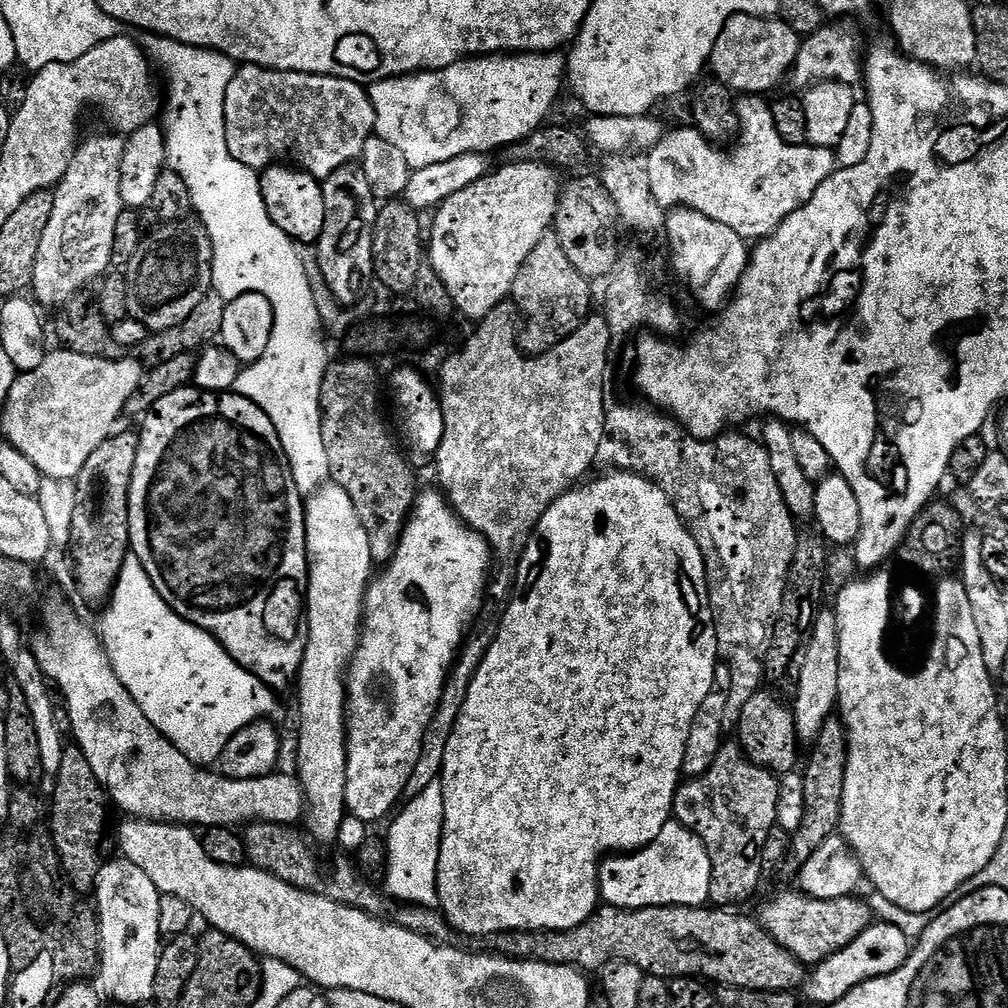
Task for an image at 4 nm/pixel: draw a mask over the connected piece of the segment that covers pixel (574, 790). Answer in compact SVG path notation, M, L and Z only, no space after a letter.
M612 470L609 476L604 476L601 480L592 480L589 484L583 484L561 492L557 500L544 511L542 518L536 523L535 530L528 537L527 544L523 545L522 553L524 552L524 557L521 558L520 569L516 572L516 589L512 592L512 601L509 602L508 609L505 610L504 617L500 620L500 625L494 628L494 635L488 644L486 654L470 682L466 702L462 702L458 722L454 722L450 742L446 742L444 771L442 773L444 829L440 839L436 898L439 911L444 913L444 919L457 933L462 932L466 936L489 936L489 938L492 938L502 932L565 932L589 920L596 913L602 900L599 882L600 863L605 853L609 850L615 850L617 853L627 854L637 848L644 848L654 838L658 838L658 834L662 834L664 827L673 819L672 800L676 796L676 789L682 783L686 738L690 738L690 722L694 722L694 714L698 714L698 706L702 706L702 702L706 702L706 698L716 686L716 666L720 647L716 641L716 620L712 617L712 604L708 601L708 567L704 564L704 555L698 546L698 542L692 536L690 529L685 526L683 518L678 514L676 505L672 503L672 497L668 489L655 479L631 470Z

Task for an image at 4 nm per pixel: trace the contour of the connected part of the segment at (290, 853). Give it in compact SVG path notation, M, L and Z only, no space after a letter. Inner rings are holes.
M251 823L247 825L242 832L247 863L253 868L260 868L263 872L277 876L282 882L300 888L304 892L320 892L322 889L323 895L330 897L331 900L338 900L341 904L348 904L352 908L370 913L371 916L383 917L389 901L382 895L381 889L365 880L360 875L359 867L351 859L338 861L329 870L328 877L324 880L320 860L312 849L313 841L299 830L299 827L282 824Z

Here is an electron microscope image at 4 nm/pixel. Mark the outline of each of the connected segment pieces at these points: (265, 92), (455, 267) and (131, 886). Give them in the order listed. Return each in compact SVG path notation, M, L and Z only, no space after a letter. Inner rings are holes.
M245 64L237 67L236 77L230 82L230 90L226 90L226 146L230 146L230 154L242 162L242 166L253 170L263 170L281 162L291 162L302 172L308 172L315 180L323 181L334 170L355 165L364 153L366 142L376 130L376 111L372 105L369 89L353 80L343 80L341 76L323 76L309 72L279 72L273 68L260 68L257 64Z
M522 162L497 167L478 182L450 194L435 209L432 220L432 237L426 240L426 260L432 264L438 278L446 286L455 304L455 311L461 316L469 316L473 322L483 320L499 304L505 303L512 295L514 278L518 270L530 258L534 246L542 237L549 235L556 219L556 204L560 200L561 181L556 181L557 173L544 162Z
M112 858L100 867L94 889L100 918L98 969L100 980L104 983L103 991L108 991L120 1004L144 1004L153 999L152 991L162 947L158 926L161 895L154 882L146 878L146 870L138 870L134 862Z

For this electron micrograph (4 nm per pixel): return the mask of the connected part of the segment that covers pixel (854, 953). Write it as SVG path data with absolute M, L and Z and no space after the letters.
M873 922L869 928L862 930L855 938L849 940L843 948L837 948L831 956L821 960L811 969L812 977L809 980L807 977L802 984L804 996L816 1004L831 1006L834 1002L841 1000L851 988L857 988L862 982L896 972L898 966L904 964L909 951L909 936L897 925Z

